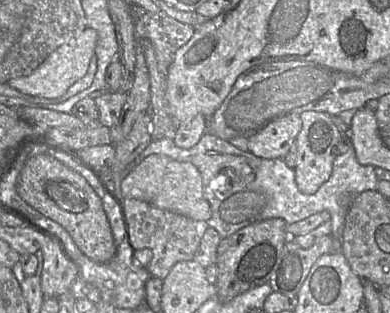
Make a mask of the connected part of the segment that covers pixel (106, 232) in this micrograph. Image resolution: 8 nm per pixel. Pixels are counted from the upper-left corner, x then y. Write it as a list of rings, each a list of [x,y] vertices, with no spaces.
[[[38,154],[22,167],[16,190],[28,205],[65,228],[88,258],[97,263],[113,259],[117,246],[102,199],[77,171],[51,155]]]

